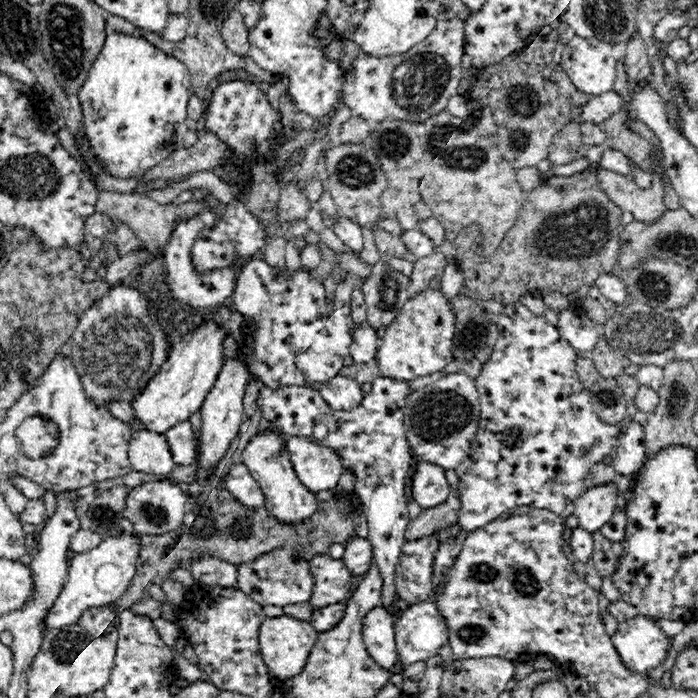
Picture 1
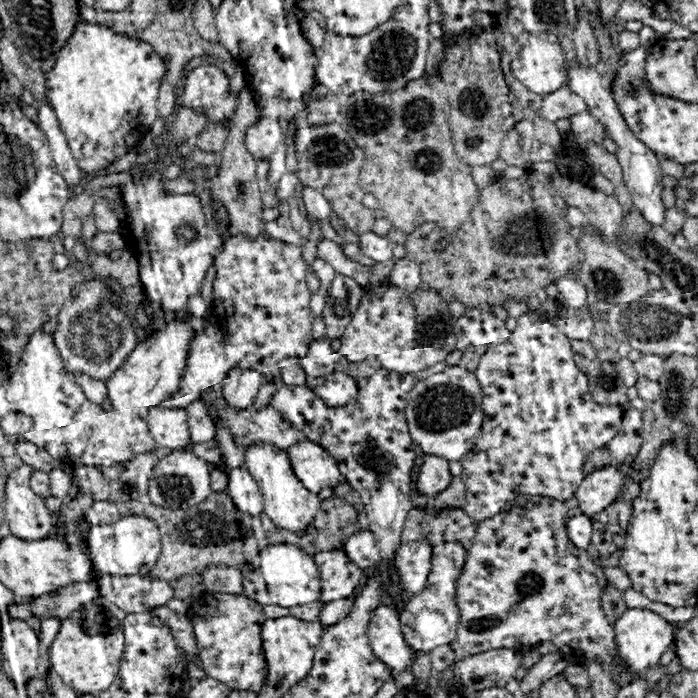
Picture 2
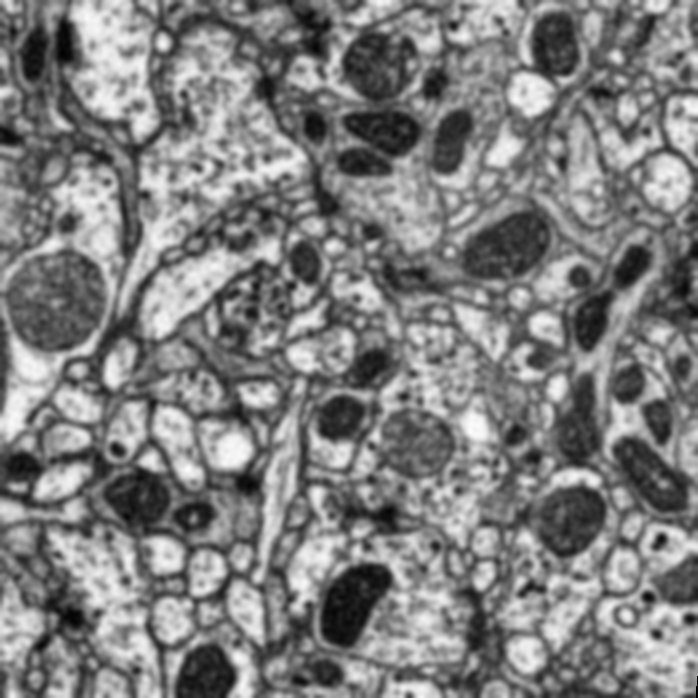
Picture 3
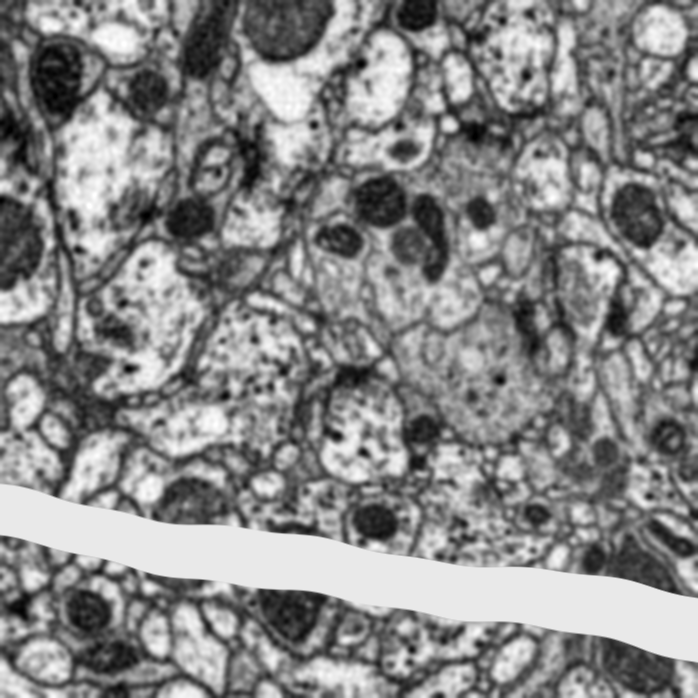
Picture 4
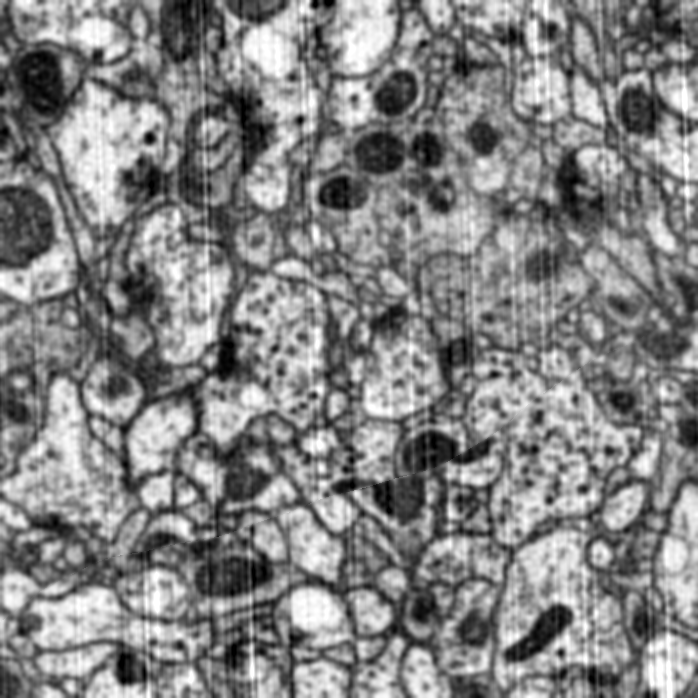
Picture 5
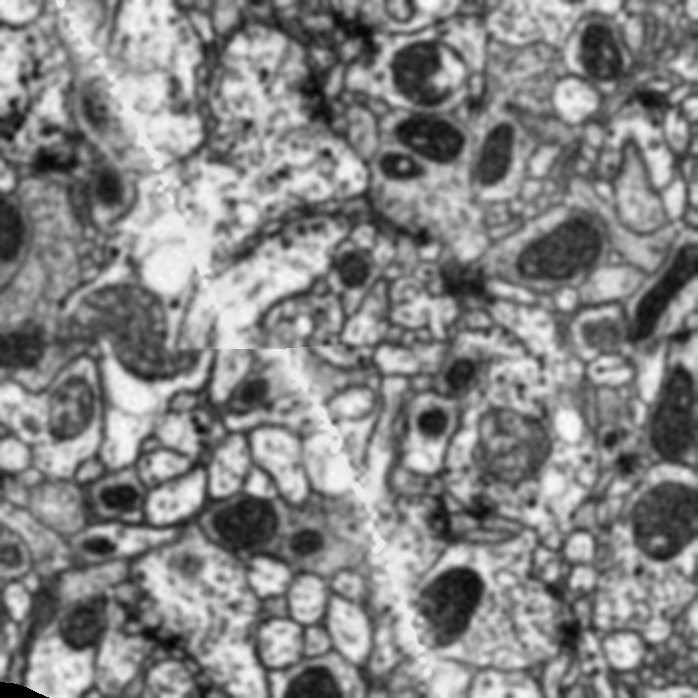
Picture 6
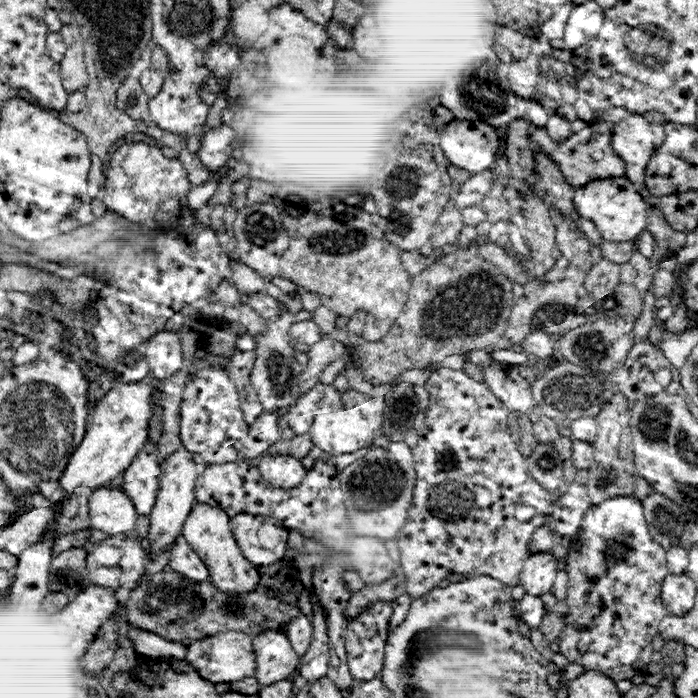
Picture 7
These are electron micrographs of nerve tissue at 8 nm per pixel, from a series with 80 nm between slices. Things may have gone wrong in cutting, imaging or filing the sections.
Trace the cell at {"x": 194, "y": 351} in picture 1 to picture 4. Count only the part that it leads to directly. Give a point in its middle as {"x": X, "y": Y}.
{"x": 96, "y": 465}

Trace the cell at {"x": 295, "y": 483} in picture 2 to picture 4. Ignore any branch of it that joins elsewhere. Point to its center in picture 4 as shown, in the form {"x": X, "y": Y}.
{"x": 198, "y": 654}

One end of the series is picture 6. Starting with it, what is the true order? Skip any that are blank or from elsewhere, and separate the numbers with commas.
6, 3, 7, 1, 2, 5, 4

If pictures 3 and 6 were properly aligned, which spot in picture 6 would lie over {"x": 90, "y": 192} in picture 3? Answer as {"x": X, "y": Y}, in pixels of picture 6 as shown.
{"x": 151, "y": 222}

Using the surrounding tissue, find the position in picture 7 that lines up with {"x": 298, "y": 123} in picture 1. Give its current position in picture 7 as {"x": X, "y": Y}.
{"x": 201, "y": 188}

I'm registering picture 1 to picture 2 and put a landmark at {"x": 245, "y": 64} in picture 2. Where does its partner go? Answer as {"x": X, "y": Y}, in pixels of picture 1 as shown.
{"x": 275, "y": 85}

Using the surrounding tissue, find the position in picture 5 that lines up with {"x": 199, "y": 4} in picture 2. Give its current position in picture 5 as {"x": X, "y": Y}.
{"x": 201, "y": 50}

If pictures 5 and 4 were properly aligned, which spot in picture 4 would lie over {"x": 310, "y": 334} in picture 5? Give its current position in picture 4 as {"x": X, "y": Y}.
{"x": 278, "y": 373}

